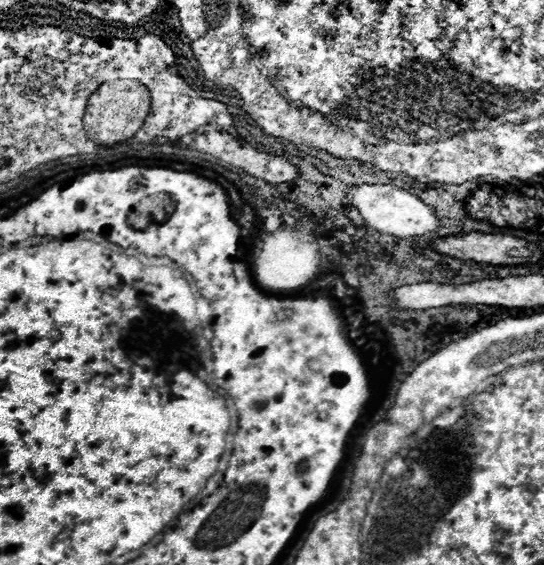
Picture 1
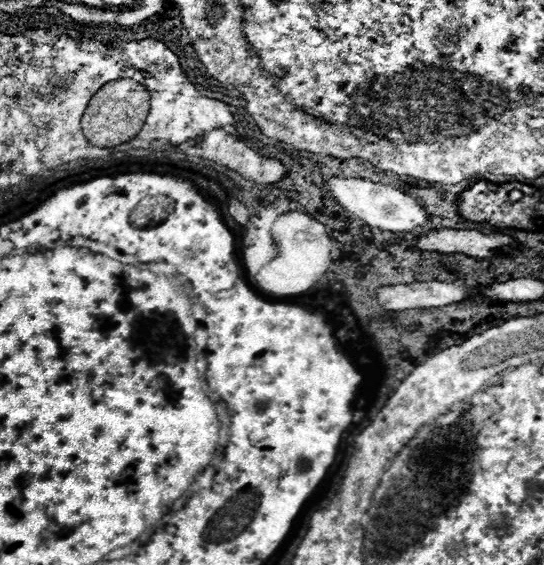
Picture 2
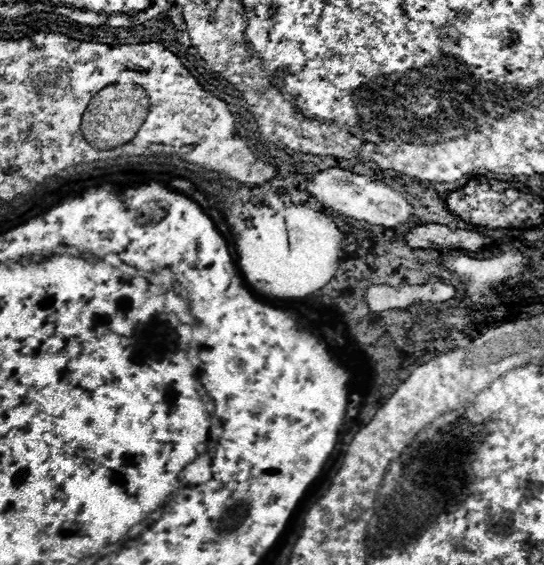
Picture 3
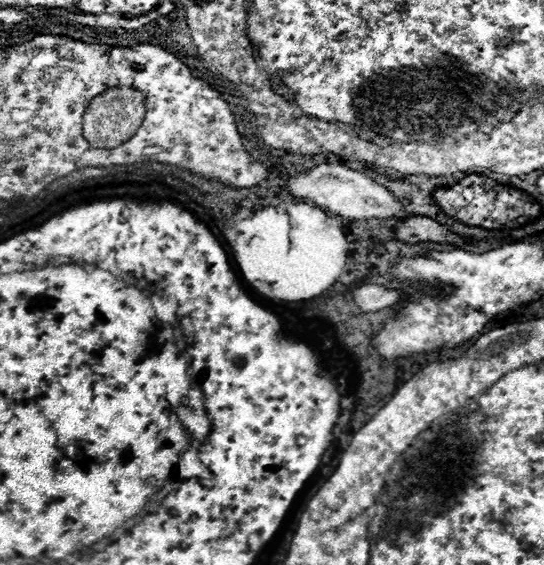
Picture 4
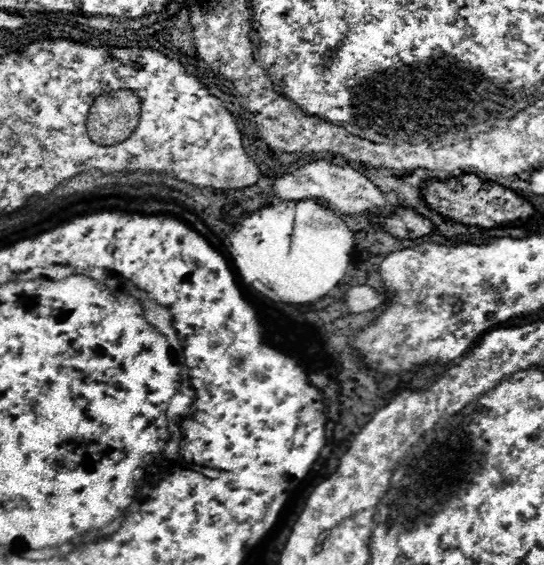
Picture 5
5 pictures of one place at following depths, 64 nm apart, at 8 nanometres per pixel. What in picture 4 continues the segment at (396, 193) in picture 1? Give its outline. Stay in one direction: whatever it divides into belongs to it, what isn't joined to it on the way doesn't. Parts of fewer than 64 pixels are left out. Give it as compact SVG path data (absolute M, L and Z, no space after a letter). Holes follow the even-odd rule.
M320 164L310 168L308 172L296 174L292 176L286 186L284 186L294 198L308 198L314 204L322 206L324 210L344 216L344 218L352 218L352 220L368 220L368 218L402 218L404 210L400 206L400 202L378 182L374 182L372 178L364 176L362 172L356 172L348 166L342 164Z

